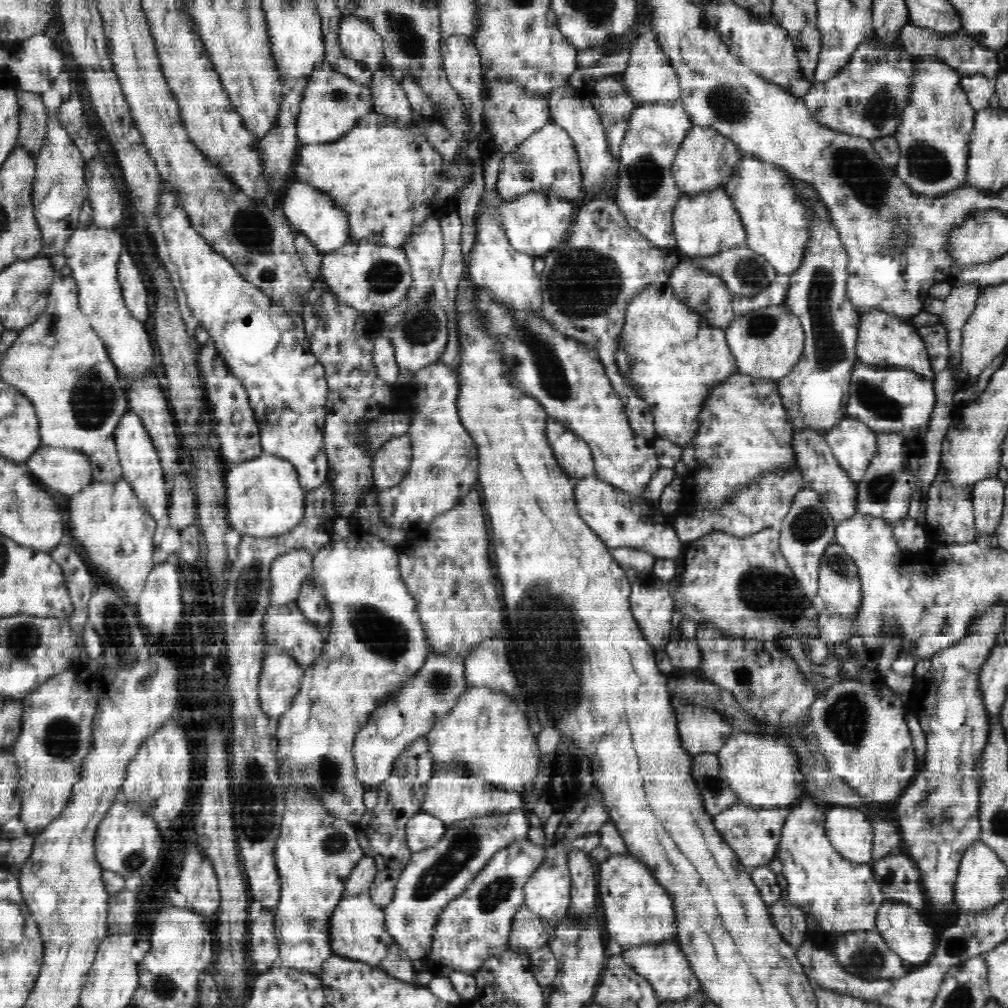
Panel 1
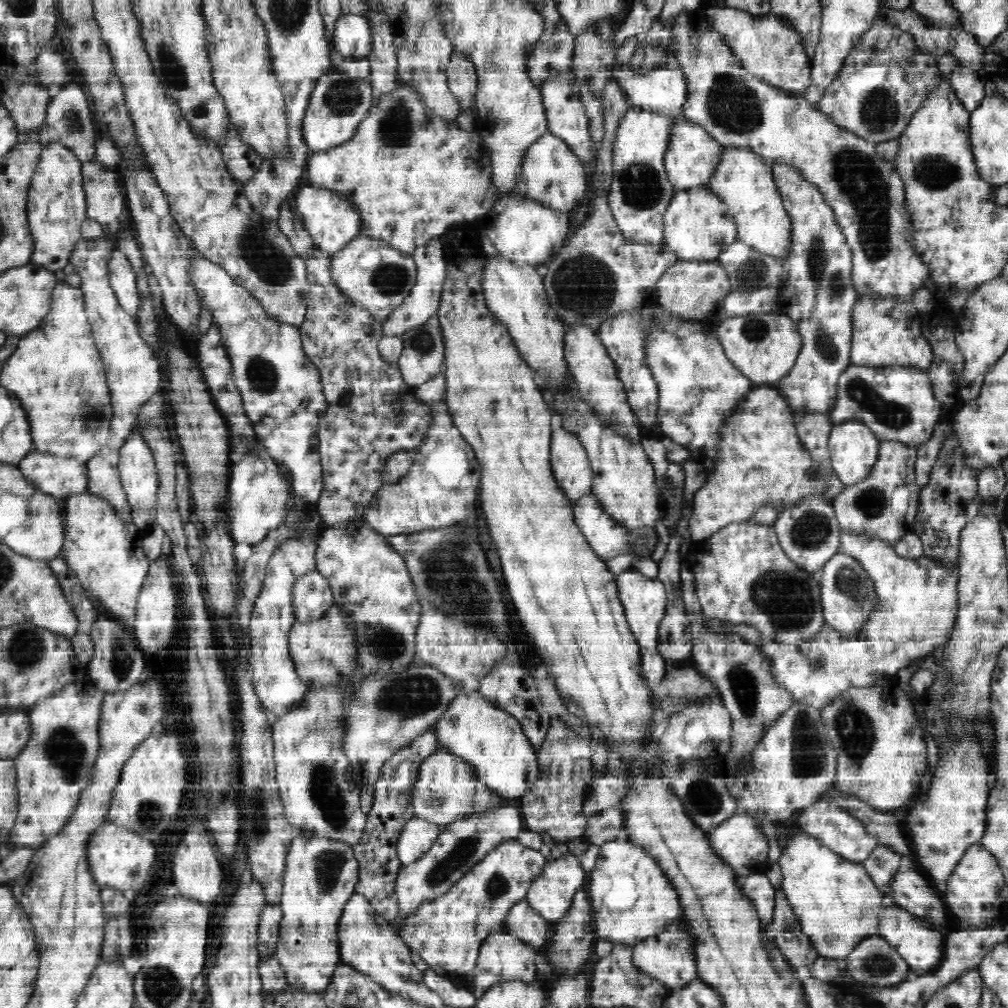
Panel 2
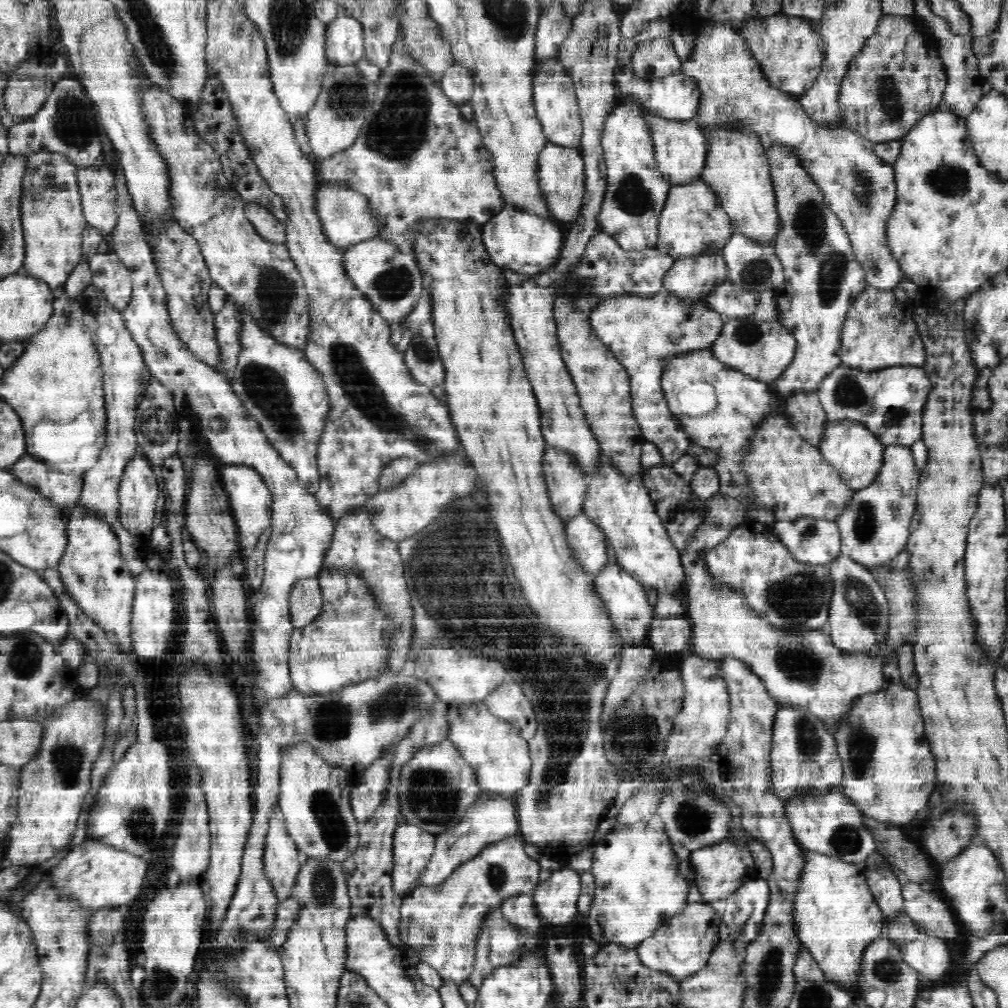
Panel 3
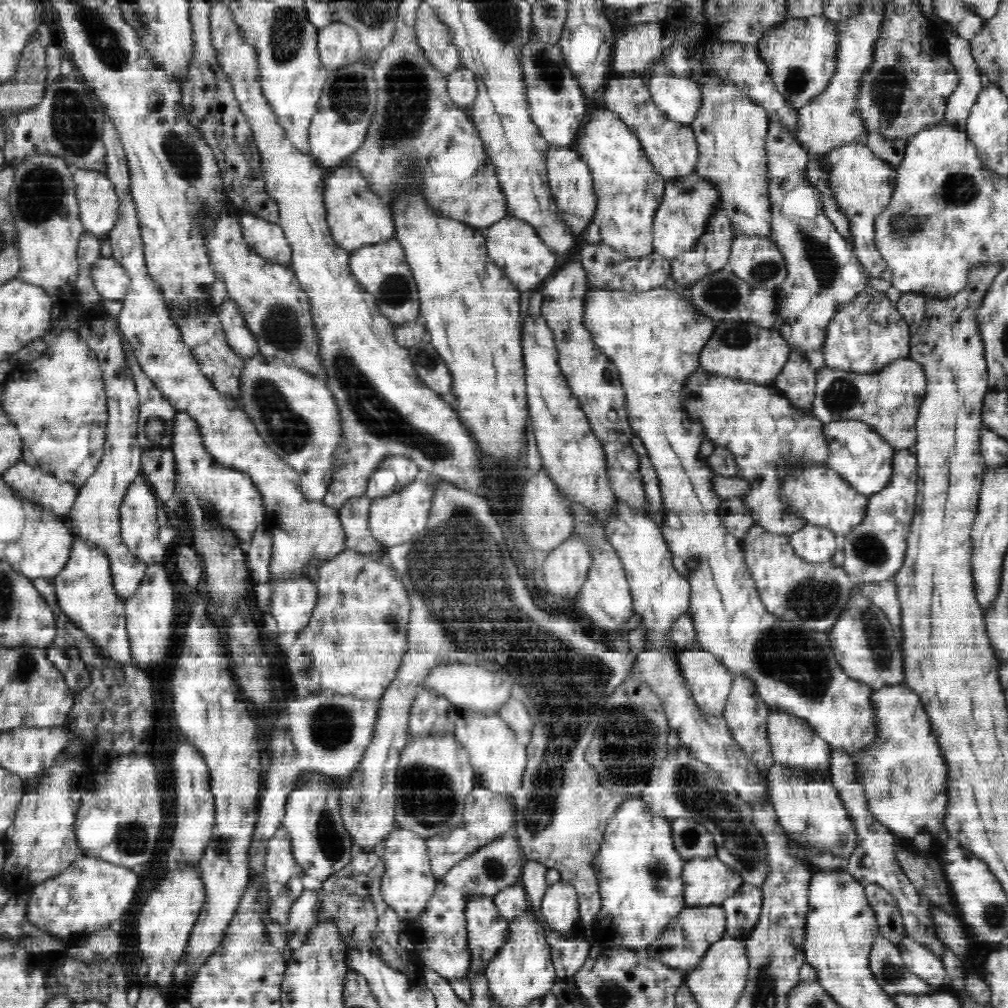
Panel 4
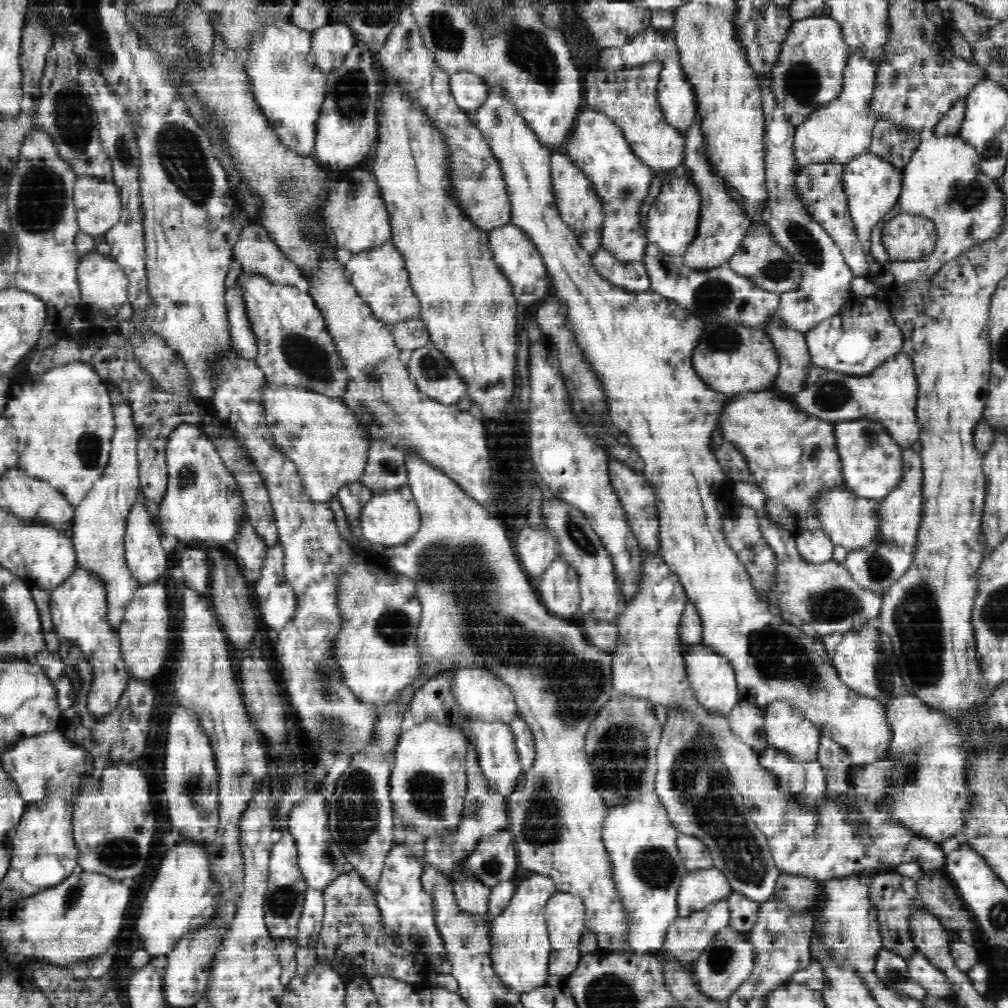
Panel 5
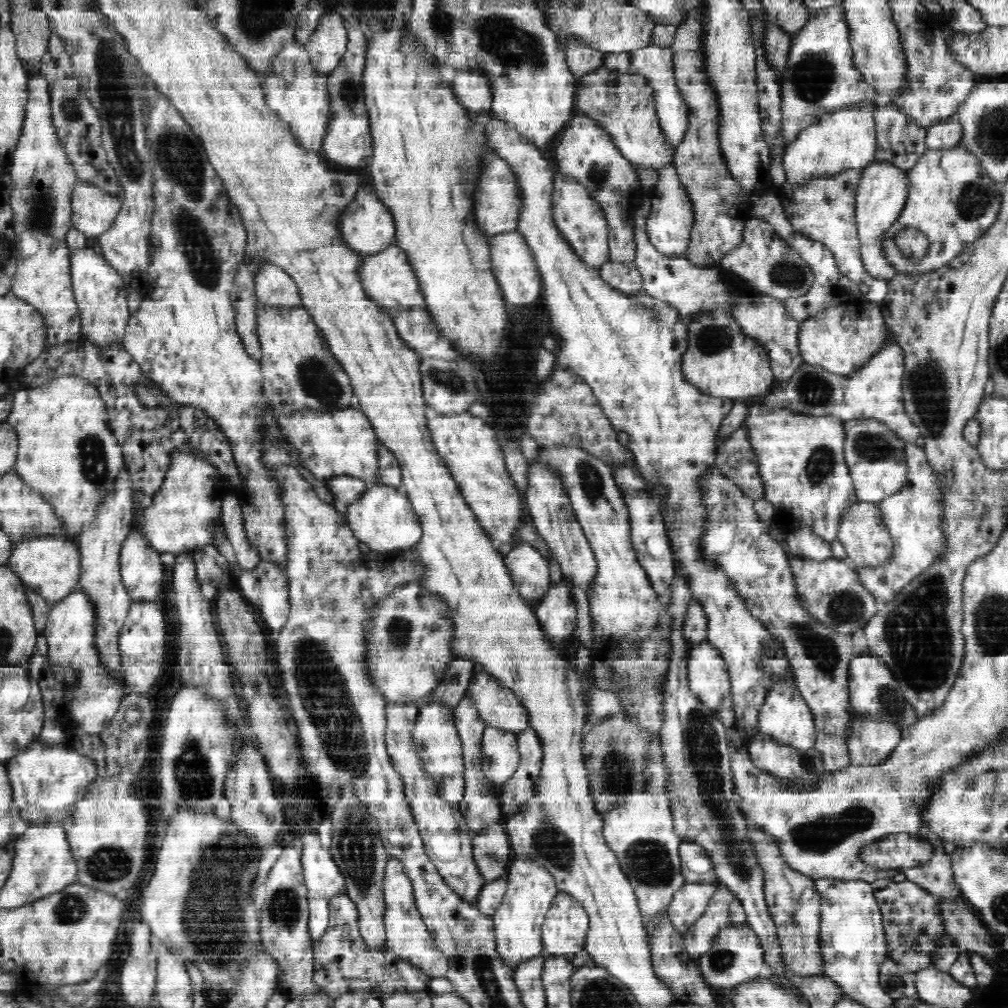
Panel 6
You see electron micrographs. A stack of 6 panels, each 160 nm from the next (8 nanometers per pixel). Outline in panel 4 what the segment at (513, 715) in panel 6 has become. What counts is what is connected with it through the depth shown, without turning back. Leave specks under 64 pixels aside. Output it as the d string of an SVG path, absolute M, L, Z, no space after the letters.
M451 661L450 664L438 664L427 673L426 680L422 680L422 688L430 689L438 695L446 697L459 711L472 710L494 714L500 710L502 704L508 702L511 694L511 684L503 675L490 672L490 669L476 664L464 664Z

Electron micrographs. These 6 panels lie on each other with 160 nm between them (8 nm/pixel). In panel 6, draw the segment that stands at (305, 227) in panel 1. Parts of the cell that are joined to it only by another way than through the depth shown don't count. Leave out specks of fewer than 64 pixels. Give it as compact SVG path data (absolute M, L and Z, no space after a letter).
M372 186L360 188L354 200L348 204L347 210L339 214L338 230L342 233L344 243L364 256L378 253L390 245L397 244L394 217L388 207L378 198Z

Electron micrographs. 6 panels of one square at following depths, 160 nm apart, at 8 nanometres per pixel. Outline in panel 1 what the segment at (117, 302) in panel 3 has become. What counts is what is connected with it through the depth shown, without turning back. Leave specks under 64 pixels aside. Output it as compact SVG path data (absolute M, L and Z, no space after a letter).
M122 254L122 258L120 258L117 277L119 283L122 284L126 307L133 314L134 319L142 323L146 322L150 318L148 292L144 288L138 266L134 264L134 260L128 254Z

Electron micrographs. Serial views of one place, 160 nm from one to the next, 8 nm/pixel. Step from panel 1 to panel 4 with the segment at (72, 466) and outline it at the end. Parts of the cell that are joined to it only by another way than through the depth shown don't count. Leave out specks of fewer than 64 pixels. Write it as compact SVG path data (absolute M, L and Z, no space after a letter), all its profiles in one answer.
M22 459L10 467L10 470L2 473L2 480L10 485L10 488L18 493L18 496L24 496L26 500L33 501L34 504L49 508L56 515L68 515L79 493L79 489L75 486L62 484L62 480L58 480L57 477L49 473L42 474L42 470L32 468Z

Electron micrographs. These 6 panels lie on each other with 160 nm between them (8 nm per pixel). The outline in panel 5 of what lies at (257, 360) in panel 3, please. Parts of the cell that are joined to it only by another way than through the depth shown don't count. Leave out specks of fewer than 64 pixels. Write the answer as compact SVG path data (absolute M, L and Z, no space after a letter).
M267 383L262 387L262 408L263 418L266 419L266 426L270 427L270 434L274 435L275 444L298 467L304 498L315 503L329 502L342 486L360 481L366 468L370 444L366 441L366 431L354 418L354 411L342 399L328 398L304 387L278 387L274 383Z

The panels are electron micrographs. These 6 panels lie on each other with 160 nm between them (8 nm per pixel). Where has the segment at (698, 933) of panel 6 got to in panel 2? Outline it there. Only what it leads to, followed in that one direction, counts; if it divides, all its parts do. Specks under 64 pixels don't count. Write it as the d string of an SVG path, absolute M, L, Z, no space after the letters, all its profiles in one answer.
M678 920L663 934L635 944L632 947L632 965L656 979L669 992L681 991L688 984L698 980L696 961L690 949L690 941L691 937L687 934L685 926Z

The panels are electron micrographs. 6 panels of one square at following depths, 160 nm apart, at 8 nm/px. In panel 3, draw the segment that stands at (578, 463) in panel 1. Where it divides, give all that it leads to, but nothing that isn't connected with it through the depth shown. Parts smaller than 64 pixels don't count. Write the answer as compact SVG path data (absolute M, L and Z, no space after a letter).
M546 450L543 460L543 472L545 481L550 488L549 499L553 503L553 511L567 524L572 516L578 516L583 512L583 502L586 498L589 483L584 472L581 472L580 464L574 461L573 454L566 453L566 450Z

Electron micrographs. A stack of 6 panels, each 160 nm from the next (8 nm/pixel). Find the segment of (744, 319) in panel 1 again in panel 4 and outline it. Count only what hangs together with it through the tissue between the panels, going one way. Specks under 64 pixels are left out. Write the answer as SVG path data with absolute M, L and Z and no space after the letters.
M722 321L717 323L712 338L702 350L699 366L714 376L770 385L781 374L790 352L790 346L776 329L761 328L751 321Z

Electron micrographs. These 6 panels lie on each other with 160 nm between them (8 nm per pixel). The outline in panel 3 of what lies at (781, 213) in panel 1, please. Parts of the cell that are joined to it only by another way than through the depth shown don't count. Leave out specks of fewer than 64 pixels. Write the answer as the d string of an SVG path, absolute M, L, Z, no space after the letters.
M716 130L704 133L709 150L701 180L717 194L720 204L732 220L734 232L742 233L762 245L772 244L780 231L781 221L769 162L758 135L742 130Z

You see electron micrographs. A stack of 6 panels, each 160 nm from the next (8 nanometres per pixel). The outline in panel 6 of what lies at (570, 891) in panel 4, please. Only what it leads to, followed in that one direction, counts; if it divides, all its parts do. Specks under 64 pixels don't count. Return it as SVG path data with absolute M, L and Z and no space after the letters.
M558 892L542 926L544 954L550 957L576 954L585 948L589 924L588 913L580 902Z

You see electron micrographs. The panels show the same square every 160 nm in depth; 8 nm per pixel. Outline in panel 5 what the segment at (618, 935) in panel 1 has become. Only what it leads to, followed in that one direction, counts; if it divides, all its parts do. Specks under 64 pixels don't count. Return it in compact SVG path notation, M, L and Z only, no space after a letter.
M644 794L624 805L610 806L602 840L610 856L614 887L626 913L626 946L636 953L653 955L665 942L668 928L678 916L678 891L686 868L676 844L679 833L670 823L658 796Z

